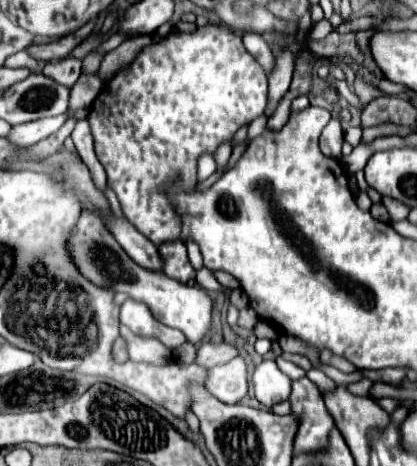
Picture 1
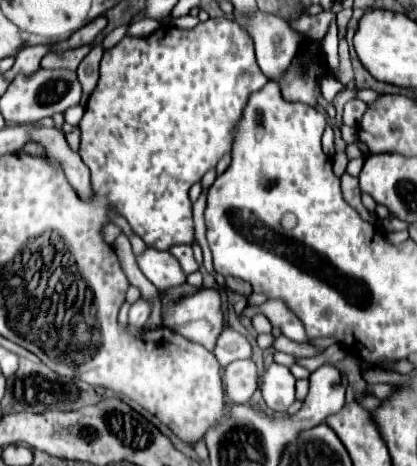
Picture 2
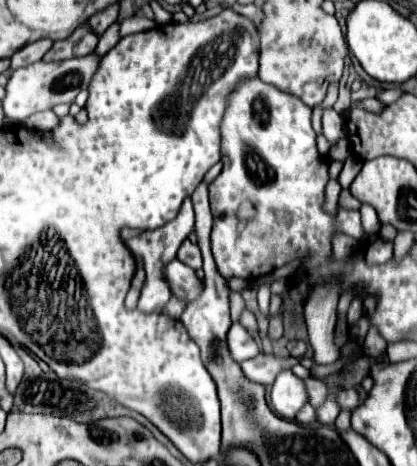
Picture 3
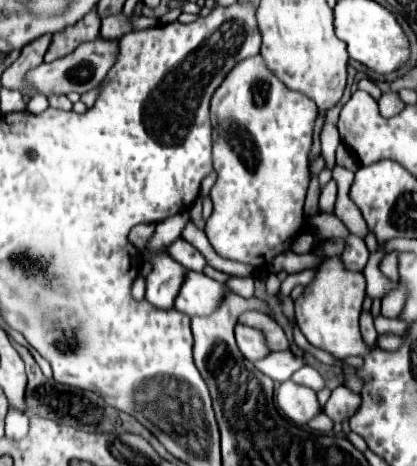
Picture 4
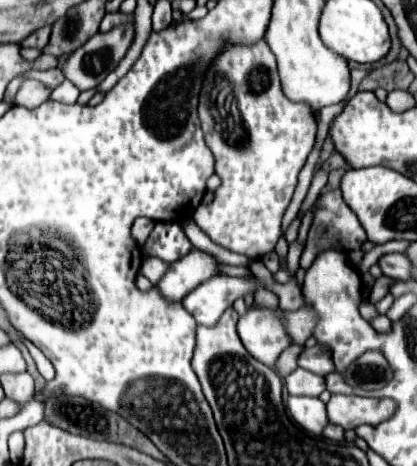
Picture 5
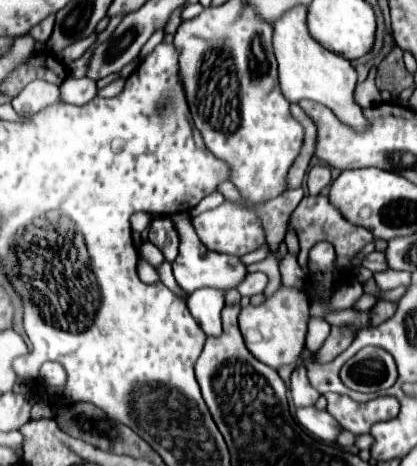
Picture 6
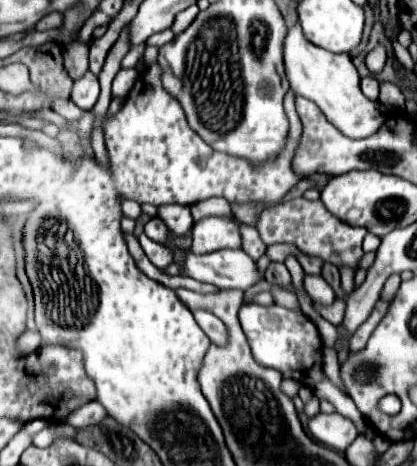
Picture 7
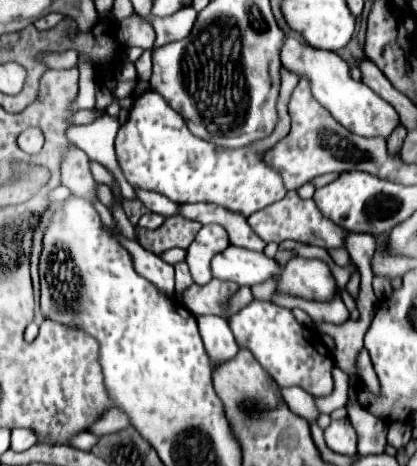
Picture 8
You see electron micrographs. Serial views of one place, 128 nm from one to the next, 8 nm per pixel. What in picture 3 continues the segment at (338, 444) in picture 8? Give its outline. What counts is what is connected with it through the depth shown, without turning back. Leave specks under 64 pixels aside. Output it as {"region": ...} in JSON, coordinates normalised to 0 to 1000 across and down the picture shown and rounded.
{"region":[[[676,794],[657,824],[652,824],[652,841],[647,841],[647,863],[652,876],[667,893],[705,901],[710,884],[729,871],[734,863],[734,845],[729,845],[729,820],[705,807],[695,794]]]}

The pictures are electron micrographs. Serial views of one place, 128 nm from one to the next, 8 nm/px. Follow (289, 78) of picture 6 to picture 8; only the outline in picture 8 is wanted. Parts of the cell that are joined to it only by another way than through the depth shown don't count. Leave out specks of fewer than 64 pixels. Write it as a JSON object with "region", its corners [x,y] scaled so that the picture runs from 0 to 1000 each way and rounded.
{"region":[[[686,82],[671,120],[676,120],[676,142],[705,155],[710,163],[739,172],[748,206],[796,245],[796,253],[806,253],[806,262],[815,262],[844,288],[878,296],[897,296],[897,292],[930,296],[940,279],[959,266],[950,236],[935,223],[926,223],[926,215],[911,215],[911,206],[902,206],[878,180],[844,172],[835,133],[815,124],[806,112],[763,107],[710,82]]]}

